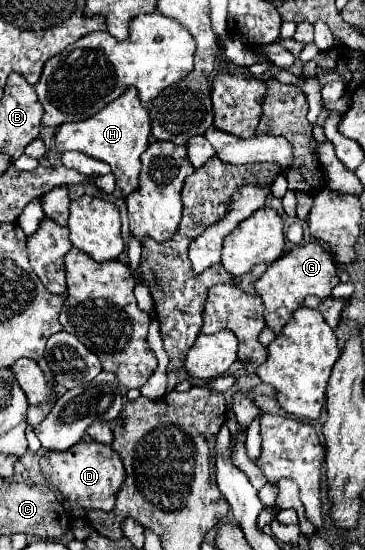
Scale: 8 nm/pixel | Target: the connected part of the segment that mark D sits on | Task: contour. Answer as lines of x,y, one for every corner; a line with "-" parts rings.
88,439
72,445
72,449
60,451
60,453
56,453
56,451
44,453
40,459
40,469
46,477
46,481
62,493
66,509
68,511
76,509
76,513
72,513
74,517
82,517
92,509
110,511
114,507
114,499
116,499
114,495
118,493
118,489
126,477
120,457
108,445
102,445
98,441
88,441

